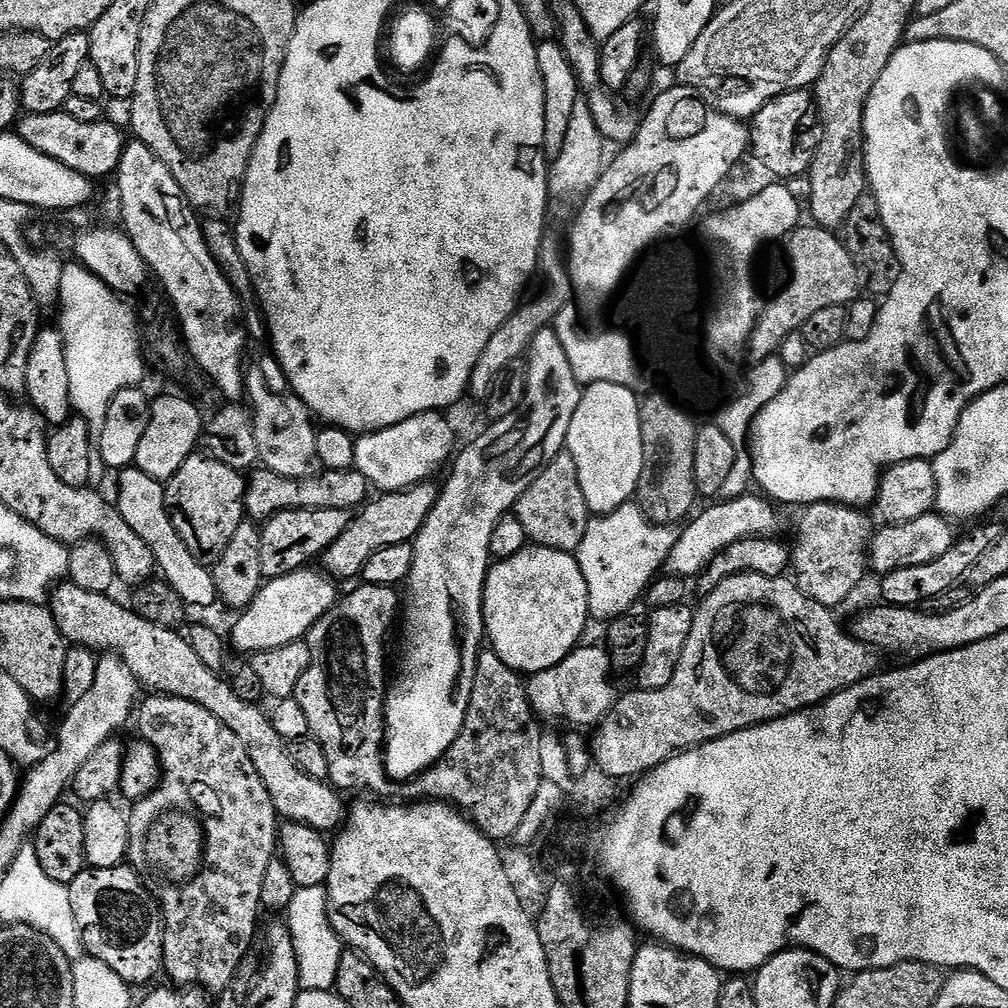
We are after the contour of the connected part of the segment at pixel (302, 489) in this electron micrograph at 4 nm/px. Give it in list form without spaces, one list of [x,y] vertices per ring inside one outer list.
[[[355,468],[334,472],[324,470],[301,480],[282,478],[282,474],[274,474],[267,470],[256,470],[246,480],[244,511],[247,519],[253,522],[269,520],[274,514],[286,510],[346,510],[352,512],[359,509],[369,499],[369,496],[368,479]]]

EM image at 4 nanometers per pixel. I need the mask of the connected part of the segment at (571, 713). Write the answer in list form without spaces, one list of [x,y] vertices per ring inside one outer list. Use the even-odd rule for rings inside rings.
[[[578,646],[562,663],[550,670],[531,673],[527,681],[528,701],[533,712],[541,721],[553,720],[554,723],[573,724],[573,729],[591,729],[599,725],[604,715],[616,705],[618,691],[612,685],[614,665],[607,651],[600,648]]]

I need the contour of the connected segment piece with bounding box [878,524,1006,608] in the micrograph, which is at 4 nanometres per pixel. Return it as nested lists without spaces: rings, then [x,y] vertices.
[[[984,524],[981,528],[976,528],[972,532],[972,536],[957,539],[954,546],[950,546],[950,550],[946,550],[946,554],[942,554],[942,558],[934,558],[934,562],[925,562],[922,566],[905,566],[902,570],[894,570],[890,574],[879,577],[880,583],[880,600],[885,604],[891,604],[893,608],[914,608],[924,606],[927,600],[939,601],[948,595],[957,587],[956,583],[963,581],[967,577],[968,572],[974,566],[974,562],[978,562],[978,558],[985,550],[990,550],[990,546],[994,546],[994,542],[998,542],[998,538],[1006,531],[1005,525],[1000,524]]]

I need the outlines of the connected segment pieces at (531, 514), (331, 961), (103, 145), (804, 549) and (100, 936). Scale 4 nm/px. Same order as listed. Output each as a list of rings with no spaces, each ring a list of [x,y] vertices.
[[[567,450],[559,452],[534,478],[530,487],[516,501],[514,515],[522,522],[529,541],[542,548],[575,553],[576,547],[586,538],[586,526],[590,513],[586,506],[586,494],[578,482],[578,466]]]
[[[321,886],[297,888],[294,902],[290,902],[286,913],[288,932],[292,935],[294,954],[296,955],[298,978],[303,991],[333,991],[338,974],[338,962],[342,951],[340,935],[328,917],[328,893]]]
[[[63,110],[50,114],[34,114],[33,116],[24,114],[18,120],[18,135],[30,146],[34,146],[34,150],[62,162],[62,166],[70,166],[70,170],[74,170],[78,174],[89,178],[97,178],[96,176],[111,177],[117,166],[120,165],[126,137],[114,125],[107,124],[106,120],[101,118],[94,122],[78,122],[78,118],[70,118],[70,114],[66,114]]]
[[[831,502],[810,504],[801,512],[796,548],[794,544],[790,552],[790,568],[796,571],[794,583],[802,594],[822,607],[839,609],[839,604],[850,599],[864,580],[866,553],[874,535],[873,517],[859,507]]]
[[[131,866],[118,868],[90,868],[85,867],[78,878],[68,885],[70,906],[74,910],[76,926],[81,930],[92,928],[92,944],[101,948],[102,958],[105,962],[129,982],[135,980],[152,980],[162,968],[164,959],[164,922],[159,903],[154,899],[140,875]]]

